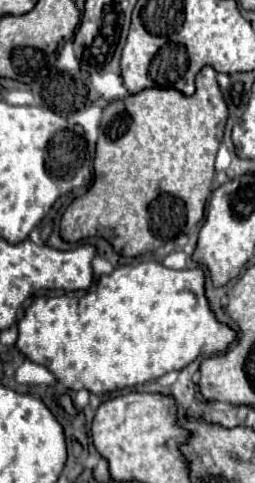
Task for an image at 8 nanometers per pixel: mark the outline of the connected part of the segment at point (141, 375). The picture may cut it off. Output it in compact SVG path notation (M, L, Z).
M145 259L141 260L139 264L129 264L129 266L119 266L115 268L109 276L99 276L95 286L83 294L81 298L77 298L77 302L72 301L72 297L66 294L61 296L39 296L33 300L33 304L25 310L25 316L17 322L17 328L19 328L19 336L17 336L17 350L29 358L31 362L35 364L41 364L41 366L47 366L51 370L53 376L57 376L57 380L61 384L65 384L69 390L89 390L89 392L95 392L95 394L109 394L109 392L117 392L117 390L123 390L123 388L133 388L137 384L143 384L143 382L149 382L149 380L157 380L159 376L171 372L171 370L181 370L185 368L189 362L193 362L199 354L217 354L217 352L223 352L227 350L227 346L235 340L235 332L217 322L217 318L213 316L211 308L209 308L209 302L205 298L205 274L201 268L187 268L187 270L173 270L173 268L167 268L163 266L161 262Z

